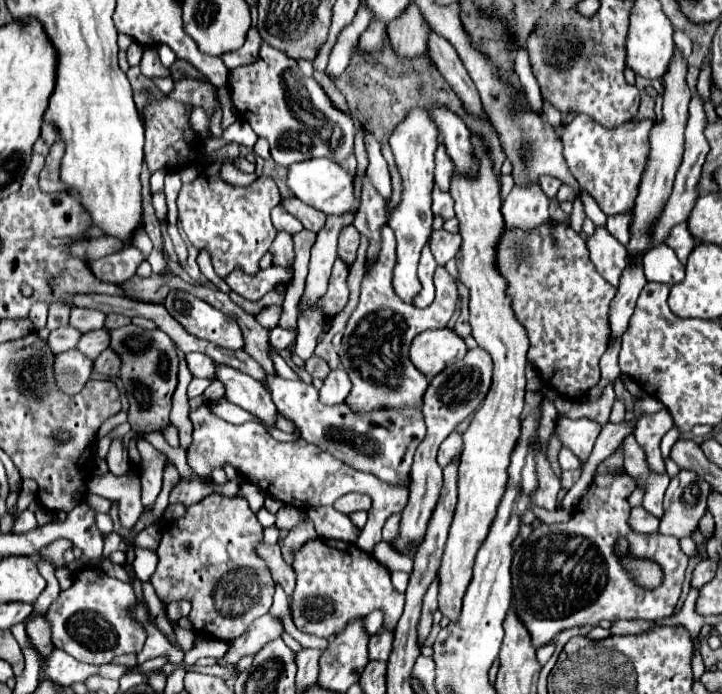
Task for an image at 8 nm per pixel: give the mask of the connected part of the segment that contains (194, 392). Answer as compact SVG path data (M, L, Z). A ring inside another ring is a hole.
M193 379L189 383L189 397L197 397L197 395L203 395L203 391L211 385L211 379Z

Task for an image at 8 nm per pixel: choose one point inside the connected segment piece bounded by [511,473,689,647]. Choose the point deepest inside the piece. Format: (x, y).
(564, 575)

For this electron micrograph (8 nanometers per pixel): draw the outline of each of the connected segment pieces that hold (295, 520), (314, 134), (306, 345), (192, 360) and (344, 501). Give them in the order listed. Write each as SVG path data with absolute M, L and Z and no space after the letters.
M283 505L277 513L275 513L275 517L277 517L277 521L275 521L275 525L277 525L277 529L293 529L295 525L299 525L301 523L301 513L295 509L295 507L289 507L289 505Z
M263 43L255 63L229 71L227 87L239 115L259 137L269 141L271 157L277 165L289 167L313 157L327 157L341 163L353 153L351 117L337 111L319 83L305 77L297 67L297 61L285 53Z
M317 309L305 311L299 315L299 329L297 329L297 343L295 343L295 353L301 359L309 359L313 355L313 349L317 345L317 337L323 329L325 317Z
M187 353L185 359L193 377L215 377L215 363L205 353Z
M347 493L347 495L339 497L335 503L339 503L339 513L343 513L343 515L351 515L355 511L369 511L369 507L371 507L371 499L367 495L359 495L359 493Z

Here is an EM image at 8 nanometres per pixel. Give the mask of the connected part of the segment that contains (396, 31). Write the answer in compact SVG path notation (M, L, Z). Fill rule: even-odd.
M413 1L387 27L387 33L391 47L401 55L423 55L427 51L427 21Z

